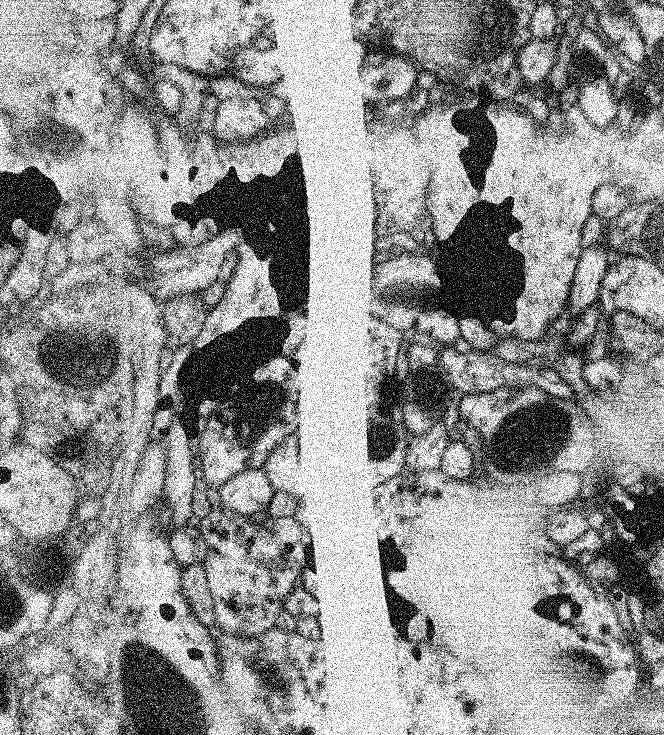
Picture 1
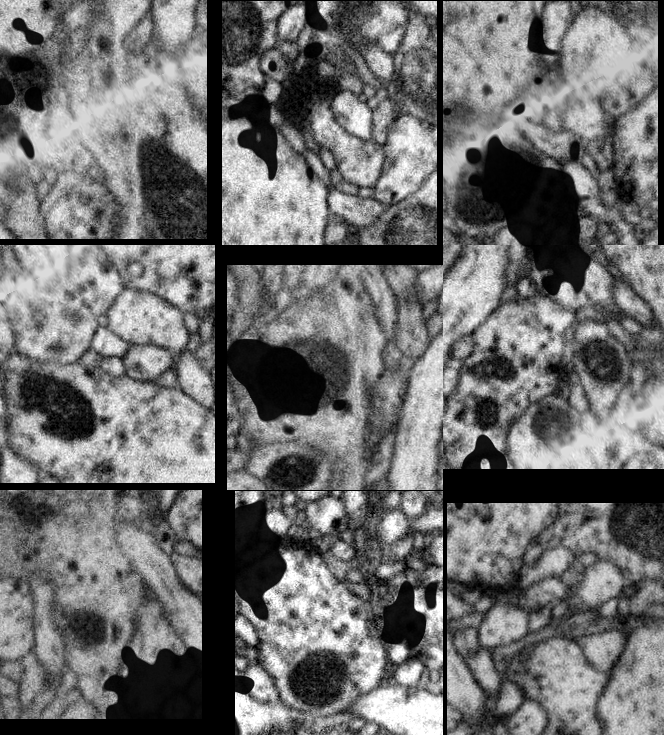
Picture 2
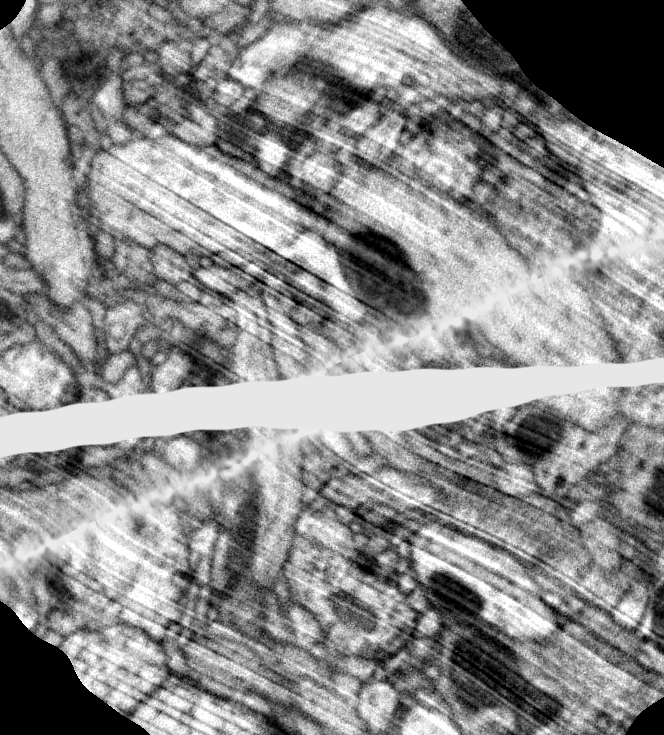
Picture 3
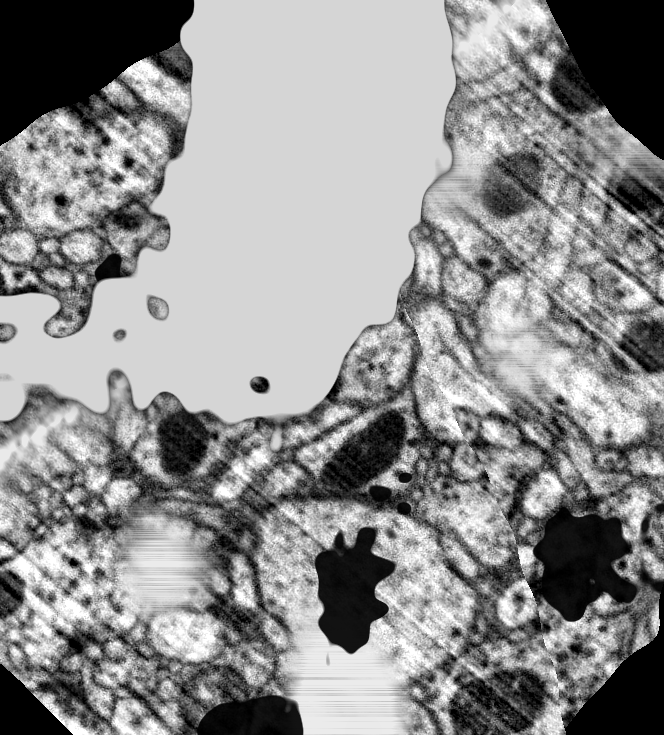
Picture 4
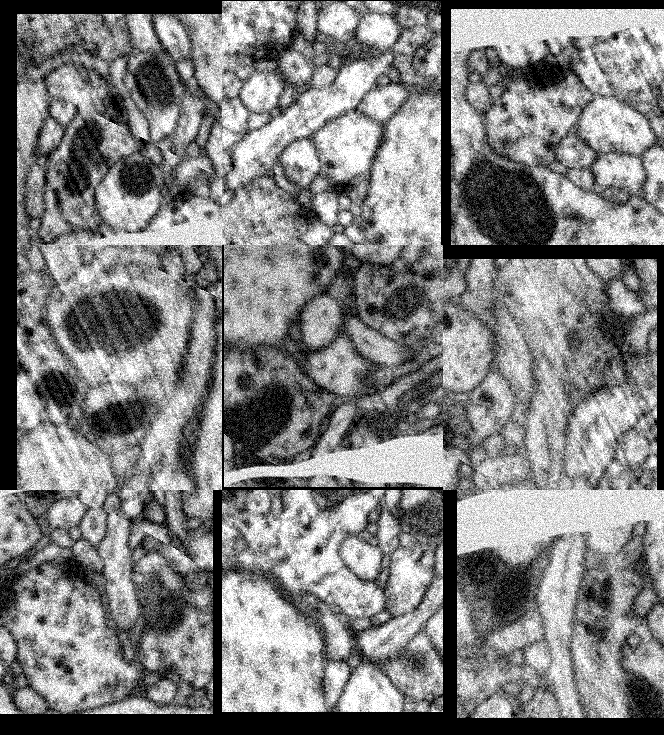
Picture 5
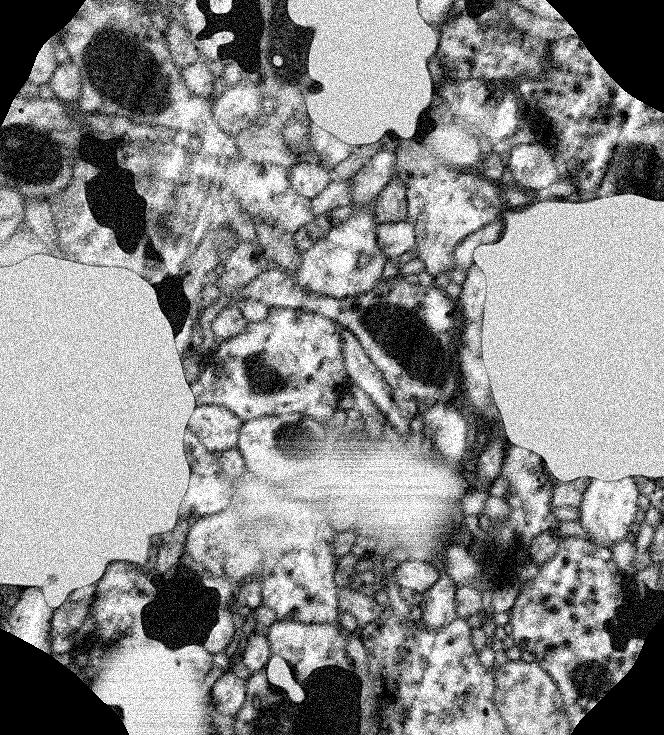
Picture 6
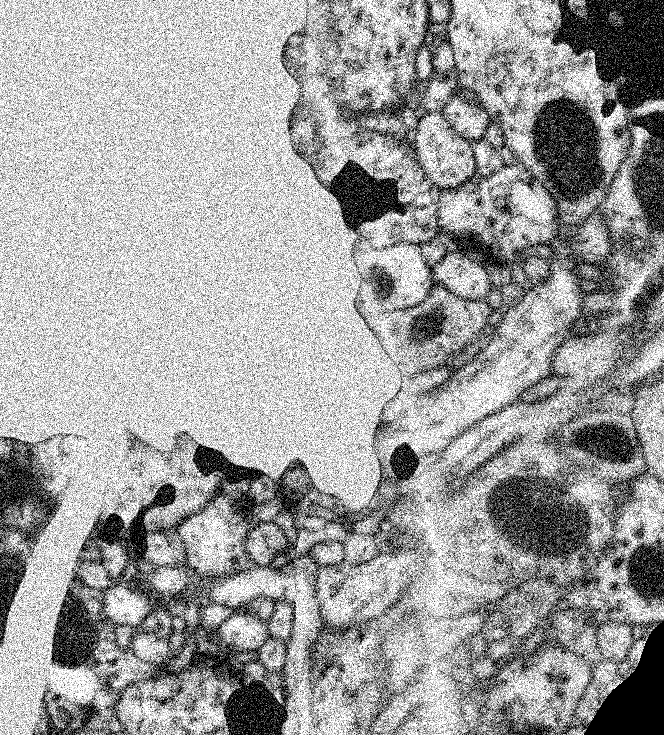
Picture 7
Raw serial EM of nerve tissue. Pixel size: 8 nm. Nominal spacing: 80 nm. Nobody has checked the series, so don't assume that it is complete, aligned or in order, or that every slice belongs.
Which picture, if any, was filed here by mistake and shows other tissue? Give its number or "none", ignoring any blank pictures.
3

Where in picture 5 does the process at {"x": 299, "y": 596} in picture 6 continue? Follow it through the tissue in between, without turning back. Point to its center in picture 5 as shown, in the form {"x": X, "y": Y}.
{"x": 635, "y": 52}

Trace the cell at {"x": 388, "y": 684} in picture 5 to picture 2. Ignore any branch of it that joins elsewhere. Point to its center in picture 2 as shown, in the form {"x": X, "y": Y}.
{"x": 598, "y": 45}

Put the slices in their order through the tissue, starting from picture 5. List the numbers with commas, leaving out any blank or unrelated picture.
5, 7, 2, 1, 4, 6

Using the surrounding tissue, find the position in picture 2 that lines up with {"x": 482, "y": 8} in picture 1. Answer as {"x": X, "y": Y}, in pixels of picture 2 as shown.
{"x": 232, "y": 17}

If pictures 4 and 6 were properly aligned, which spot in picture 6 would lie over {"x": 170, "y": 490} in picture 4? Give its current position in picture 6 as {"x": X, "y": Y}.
{"x": 468, "y": 527}

